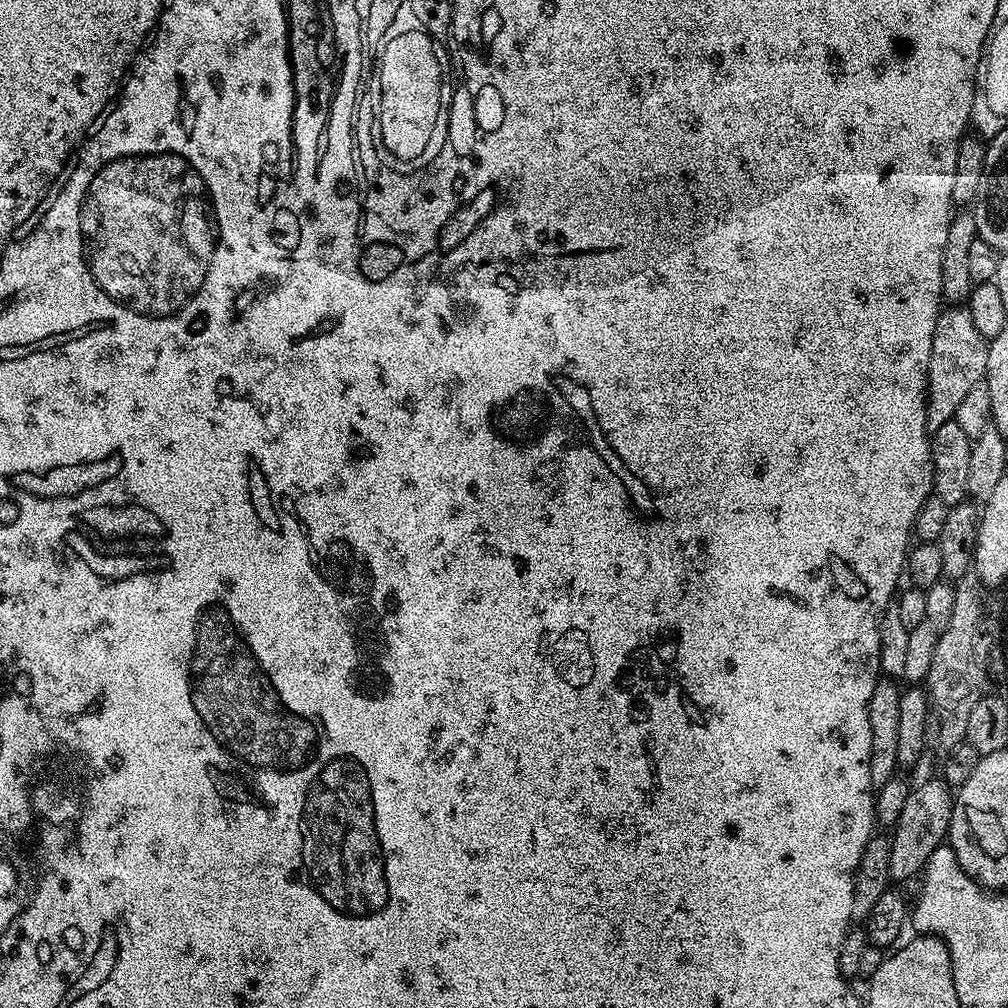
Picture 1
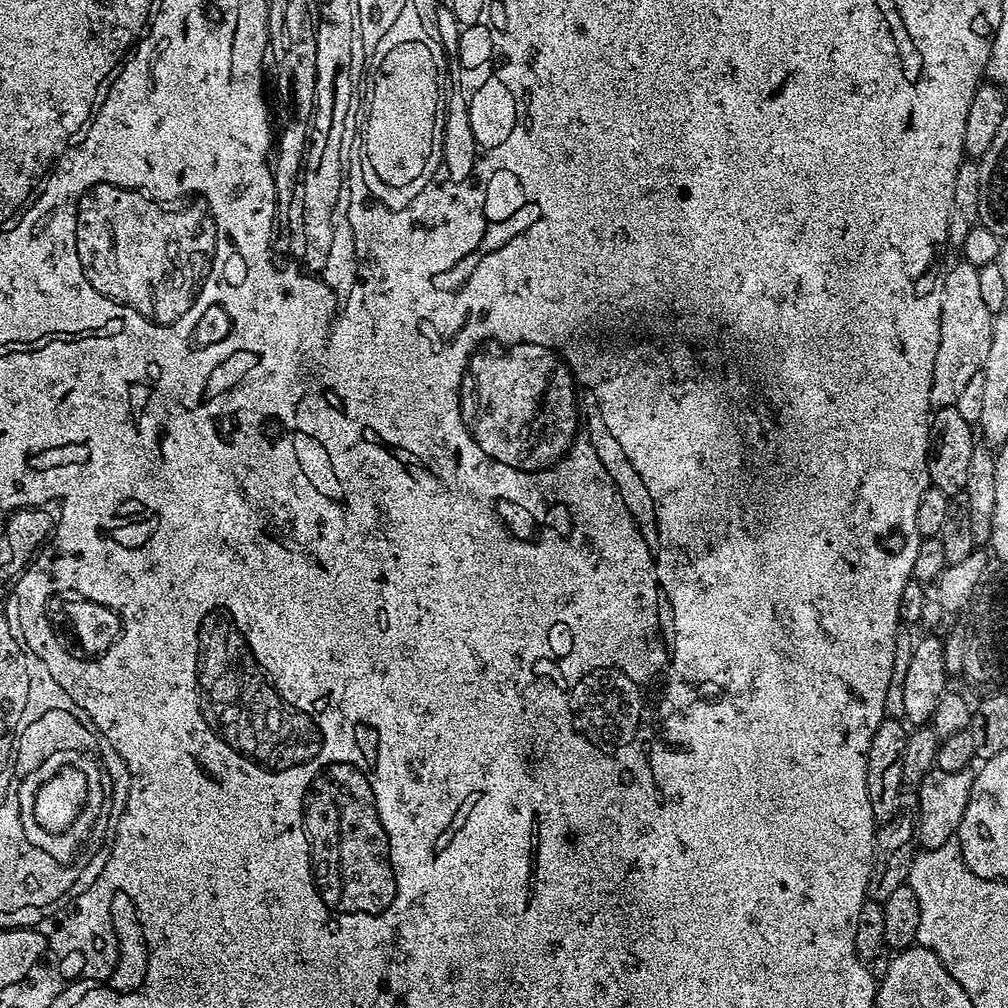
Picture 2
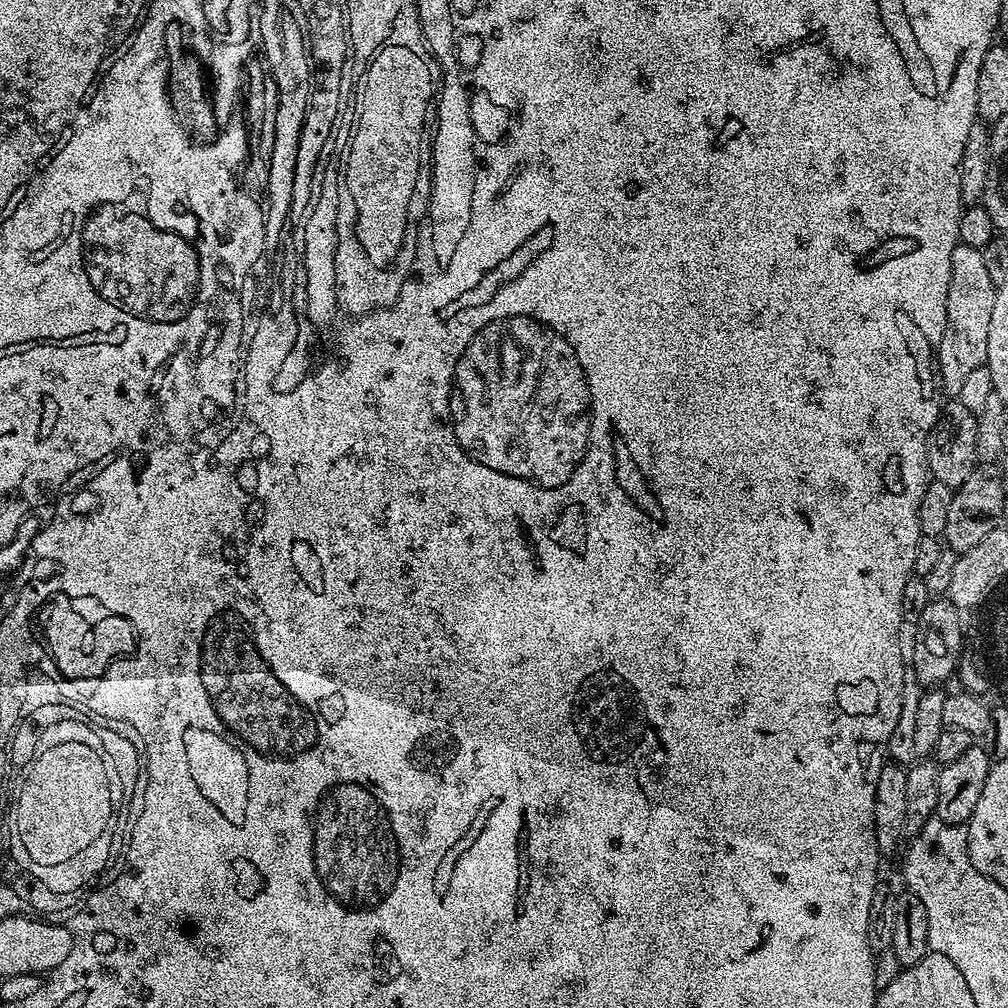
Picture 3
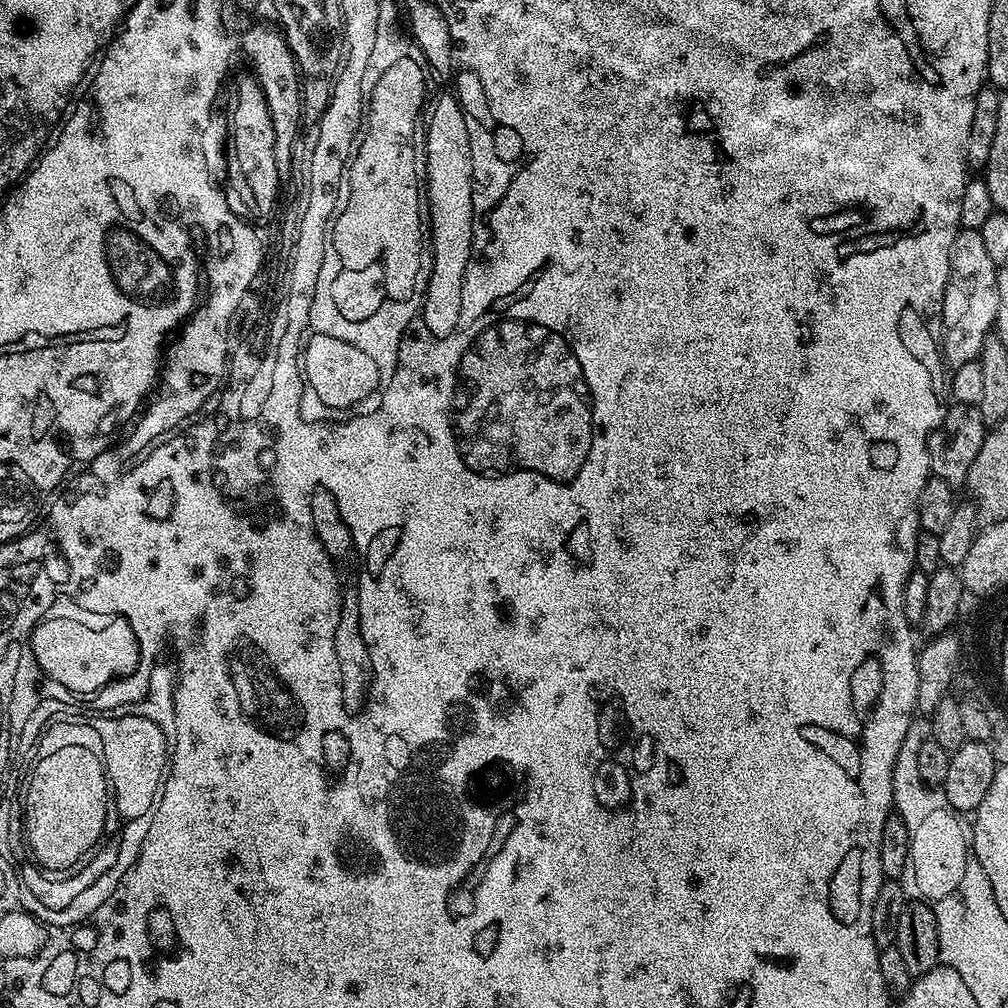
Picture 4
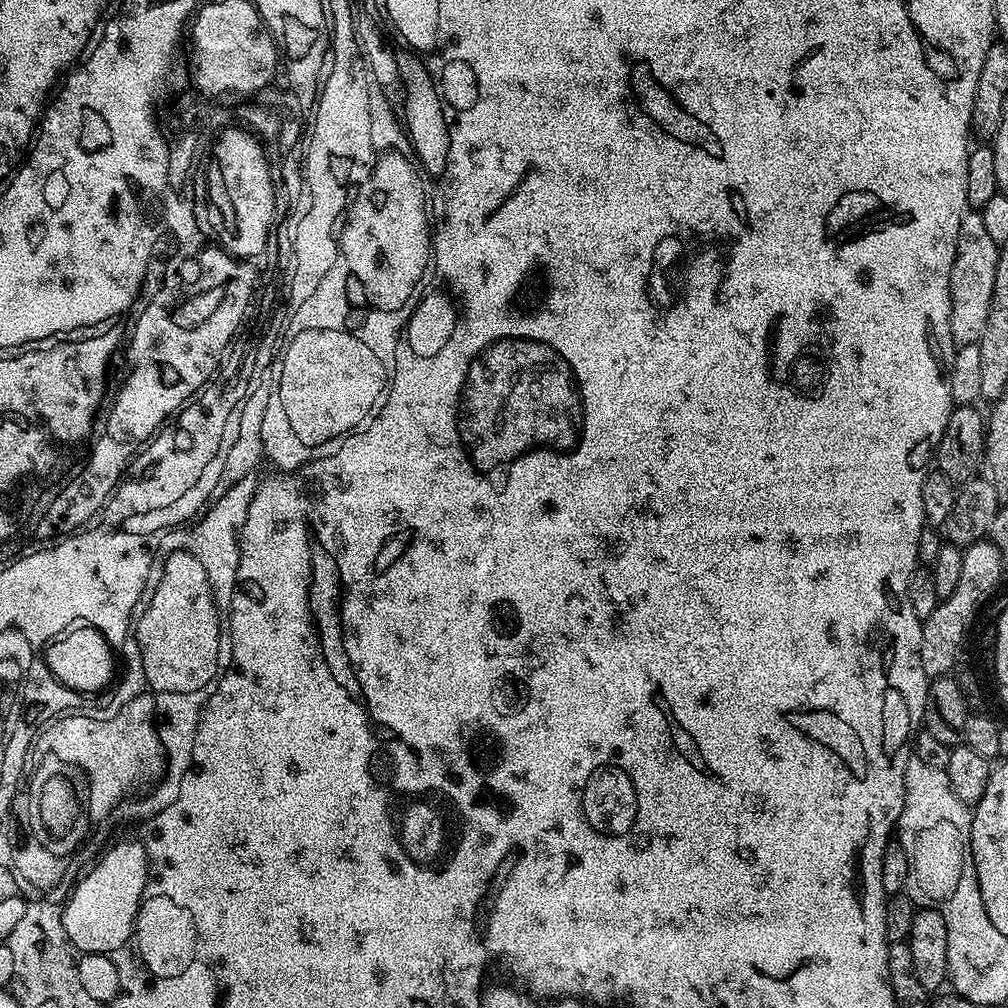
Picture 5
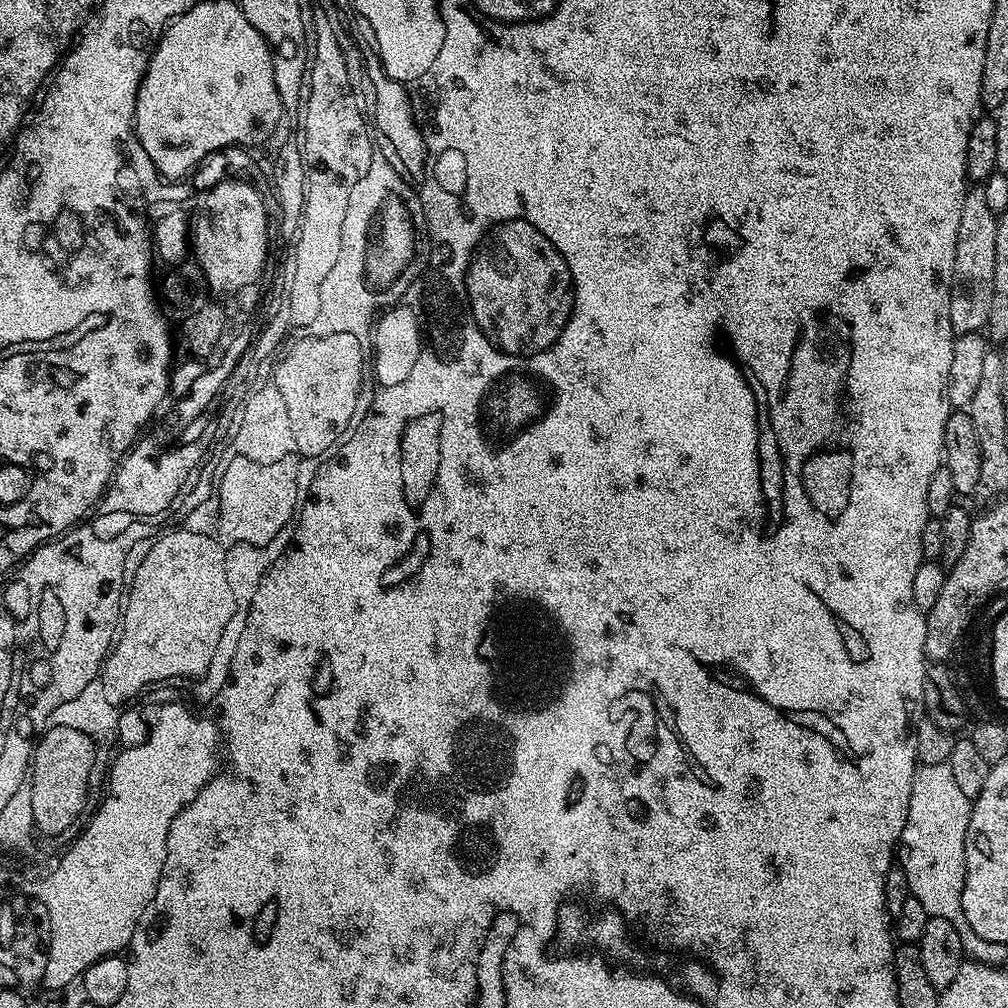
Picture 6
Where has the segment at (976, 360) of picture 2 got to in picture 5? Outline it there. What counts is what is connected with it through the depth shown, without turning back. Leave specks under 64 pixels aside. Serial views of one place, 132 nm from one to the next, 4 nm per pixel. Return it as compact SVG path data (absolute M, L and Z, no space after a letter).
M969 210L960 218L958 242L954 254L954 266L950 274L950 334L953 345L979 344L982 330L986 330L986 318L990 314L990 302L994 294L994 274L998 266L1000 248L990 238L979 211Z

